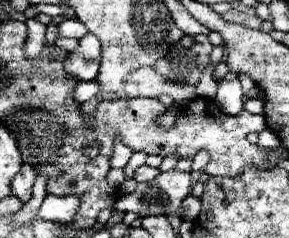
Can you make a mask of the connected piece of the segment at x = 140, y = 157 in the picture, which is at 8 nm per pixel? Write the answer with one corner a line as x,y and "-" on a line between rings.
136,152
130,158
127,166
125,167
125,174
127,179
133,178
138,166
145,164
147,155
143,152

